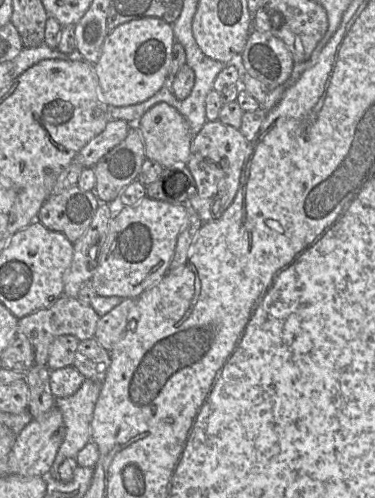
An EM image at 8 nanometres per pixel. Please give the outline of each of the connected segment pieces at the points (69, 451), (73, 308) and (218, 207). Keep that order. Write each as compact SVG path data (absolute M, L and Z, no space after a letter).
M85 380L75 394L55 399L55 407L61 411L63 416L64 439L50 472L52 477L59 479L58 469L62 462L68 458L76 459L77 454L91 442L91 421L99 397L101 383L102 381Z
M63 294L51 307L33 312L18 319L17 334L24 335L34 350L34 361L37 366L47 365L50 346L61 335L73 335L84 341L94 338L99 315L90 305L81 303L78 298Z
M219 120L207 121L193 136L187 167L195 179L196 191L188 205L198 213L203 223L219 219L232 204L240 186L248 148L249 141L239 129Z

